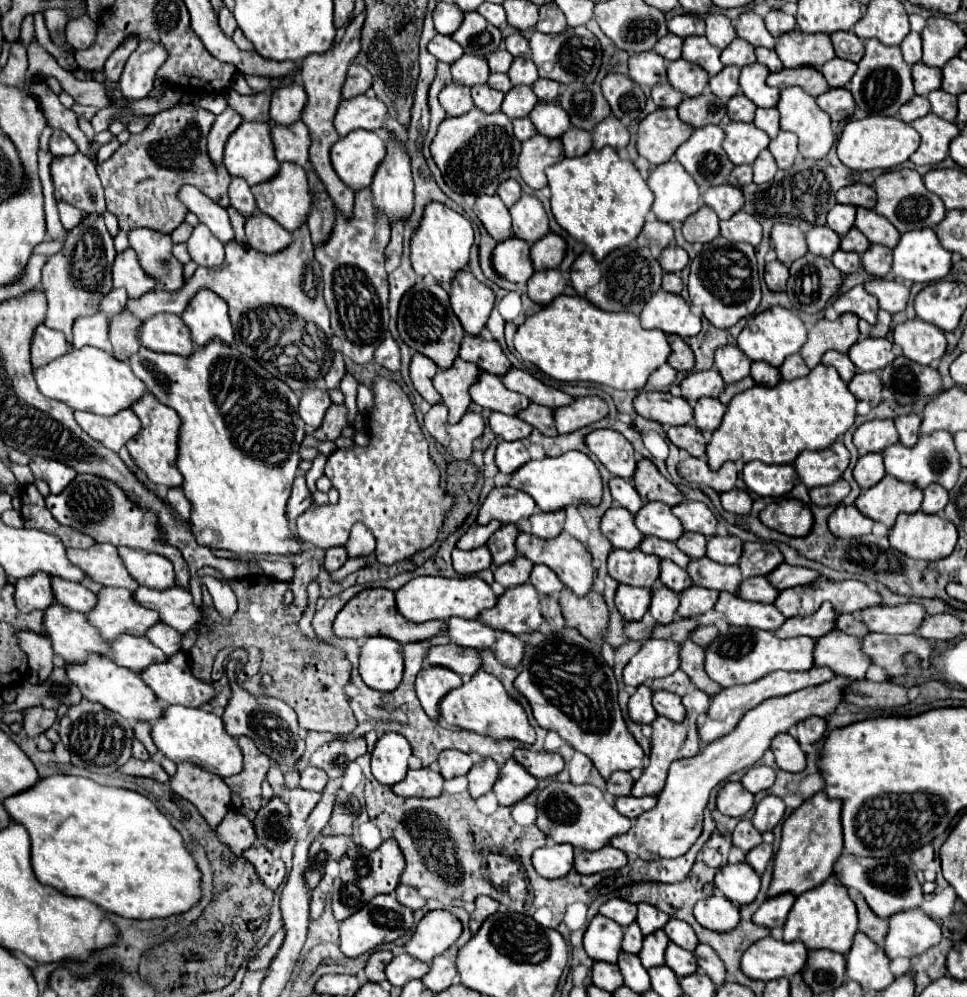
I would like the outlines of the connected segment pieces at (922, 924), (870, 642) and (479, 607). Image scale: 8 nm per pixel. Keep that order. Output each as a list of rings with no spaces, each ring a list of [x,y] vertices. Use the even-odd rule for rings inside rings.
[[[921,908],[897,912],[889,918],[889,934],[885,940],[885,952],[889,958],[905,956],[915,958],[927,948],[939,944],[941,928]]]
[[[869,634],[863,638],[863,652],[867,652],[867,656],[871,656],[875,664],[883,666],[891,676],[907,674],[903,656],[909,652],[917,654],[921,666],[929,668],[931,650],[933,650],[931,642],[917,634],[909,634],[909,636]]]
[[[421,576],[411,582],[407,582],[403,588],[397,590],[397,608],[399,612],[419,624],[427,620],[449,620],[453,616],[461,616],[467,620],[479,618],[479,614],[487,608],[493,608],[497,604],[497,596],[491,590],[491,586],[477,578],[477,576],[465,576],[465,578],[441,578],[441,576]]]

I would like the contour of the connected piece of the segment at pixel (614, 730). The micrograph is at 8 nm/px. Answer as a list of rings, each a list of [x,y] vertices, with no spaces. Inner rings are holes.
[[[565,628],[559,636],[533,632],[527,638],[527,652],[521,662],[521,672],[515,688],[529,700],[537,724],[545,730],[555,730],[569,746],[583,752],[599,774],[607,780],[617,770],[643,768],[643,750],[627,730],[623,712],[617,700],[617,682],[613,670],[601,664],[597,648]]]

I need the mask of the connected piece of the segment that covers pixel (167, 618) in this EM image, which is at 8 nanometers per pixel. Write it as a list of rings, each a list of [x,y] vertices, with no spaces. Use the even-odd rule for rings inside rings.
[[[137,588],[135,598],[141,606],[161,614],[161,622],[169,624],[181,634],[189,630],[199,630],[203,622],[203,612],[193,604],[193,596],[185,588],[169,588],[167,592],[155,592],[149,588]]]

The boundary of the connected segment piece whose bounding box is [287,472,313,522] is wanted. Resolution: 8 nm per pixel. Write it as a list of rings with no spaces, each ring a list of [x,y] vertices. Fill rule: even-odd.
[[[297,474],[295,482],[293,482],[293,492],[291,492],[291,498],[289,498],[289,504],[287,504],[287,516],[289,516],[289,522],[295,522],[295,518],[299,514],[303,514],[309,506],[313,504],[313,496],[305,484],[305,474]]]

